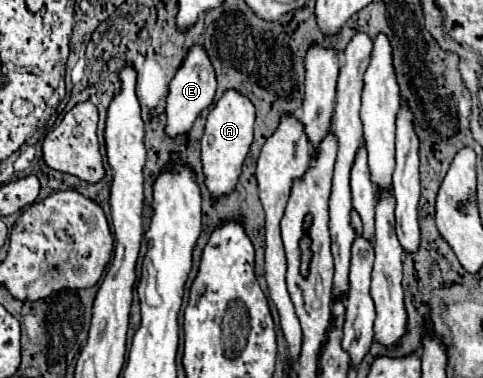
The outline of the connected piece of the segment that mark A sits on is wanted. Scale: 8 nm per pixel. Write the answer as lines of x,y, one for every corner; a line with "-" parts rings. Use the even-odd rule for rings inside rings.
227,90
207,116
205,134
201,138
201,162
205,174
205,186
213,198
229,196
241,176
243,160
253,142
253,120
255,108
247,96
241,96
235,90

